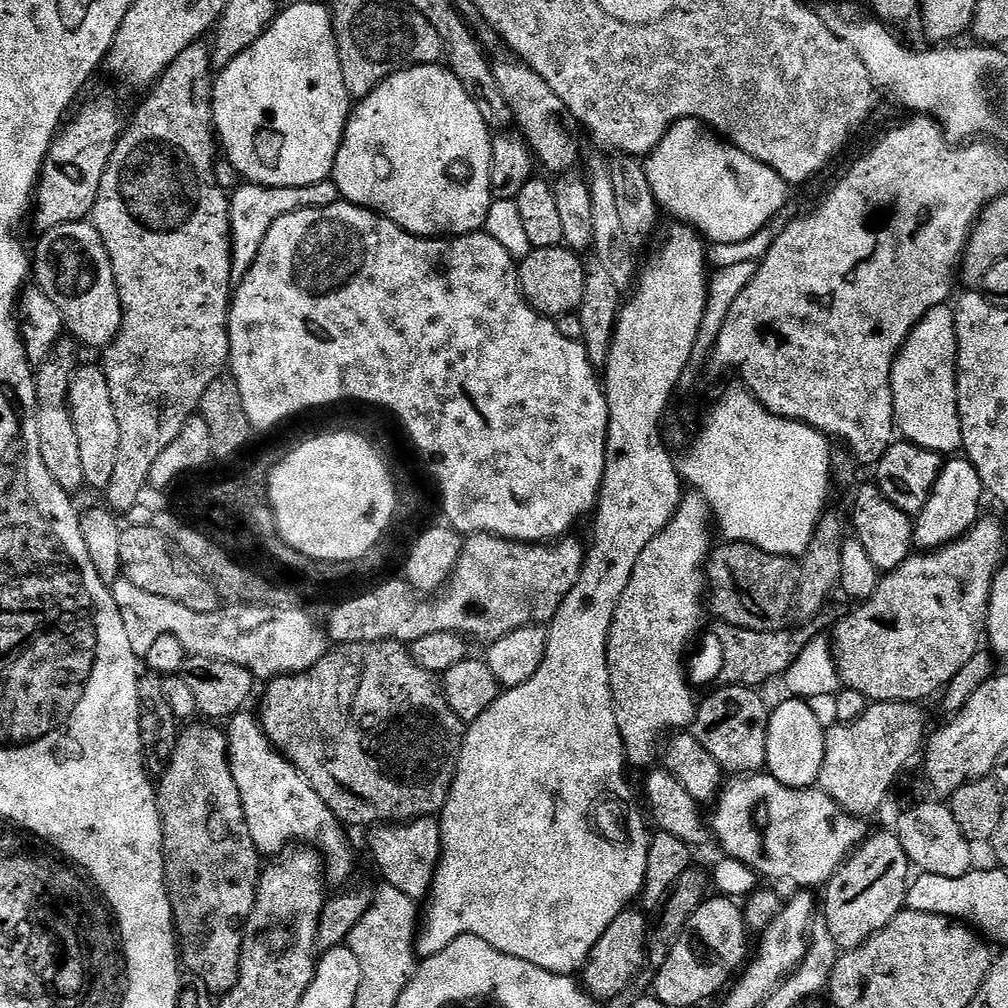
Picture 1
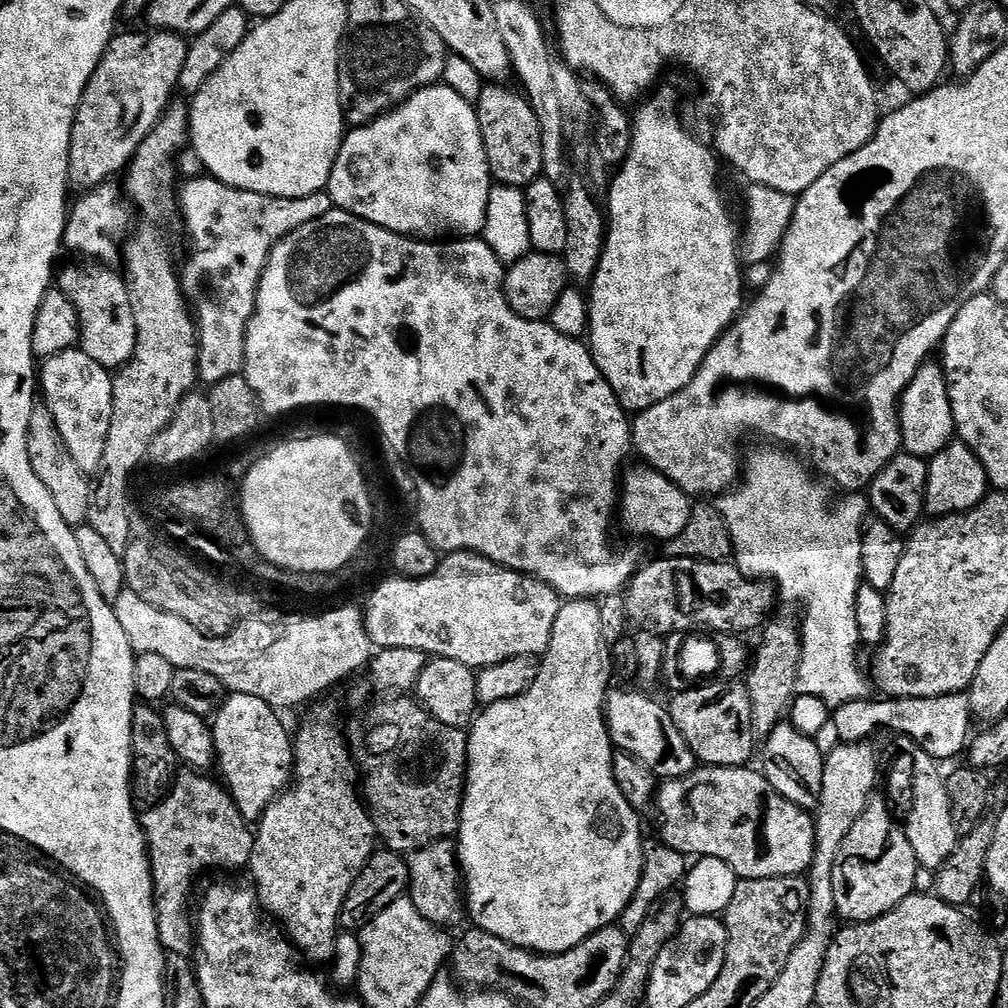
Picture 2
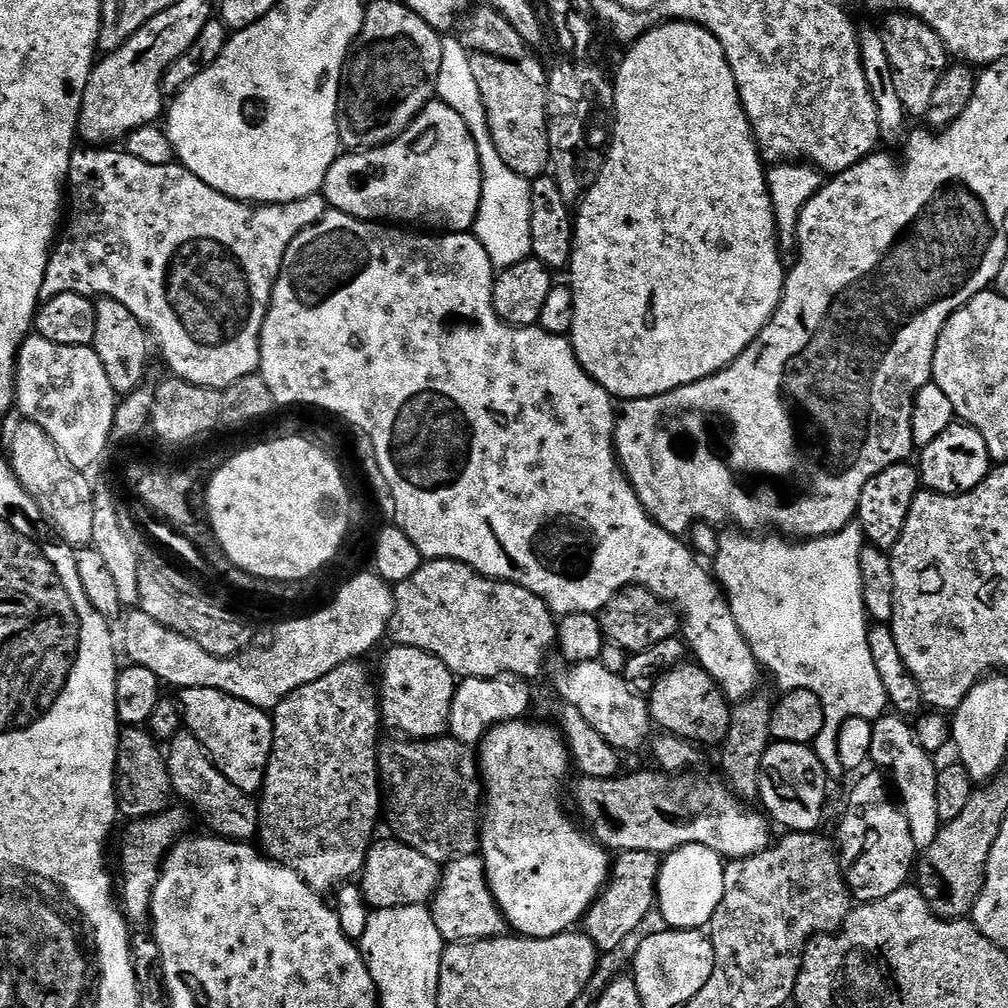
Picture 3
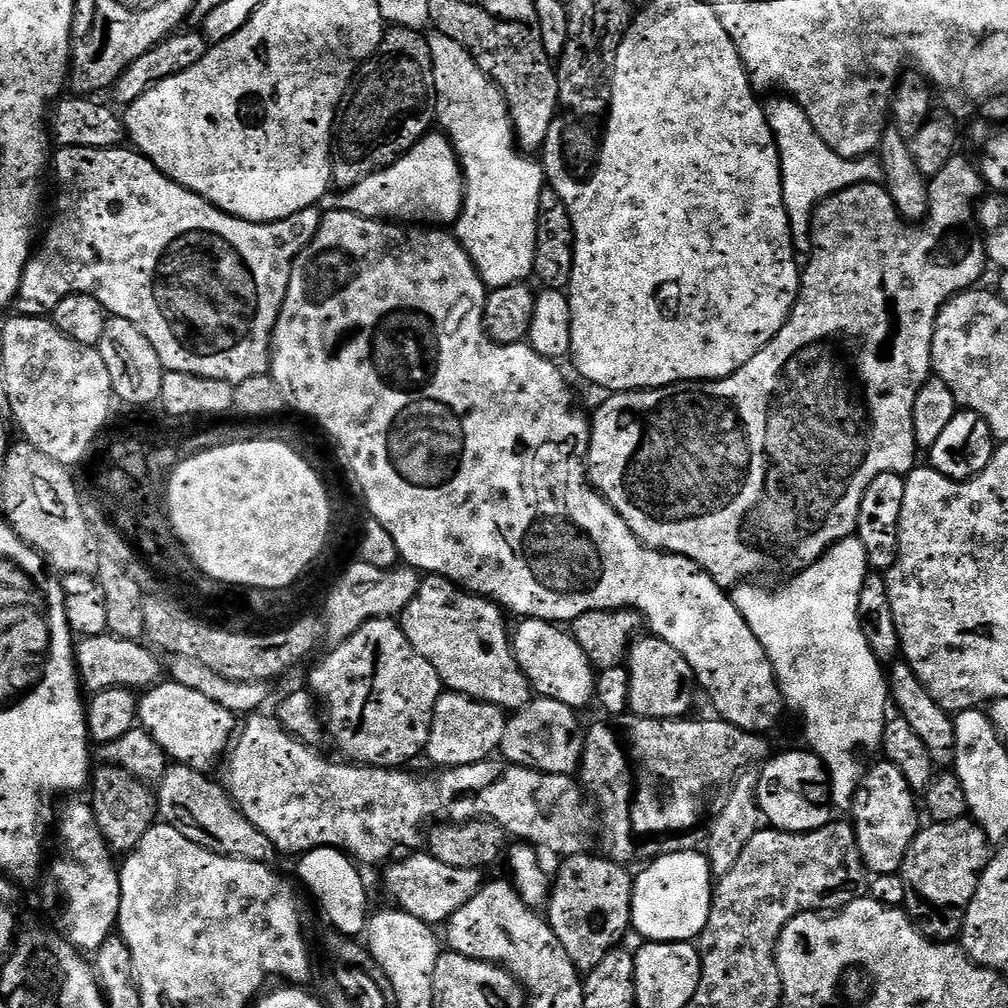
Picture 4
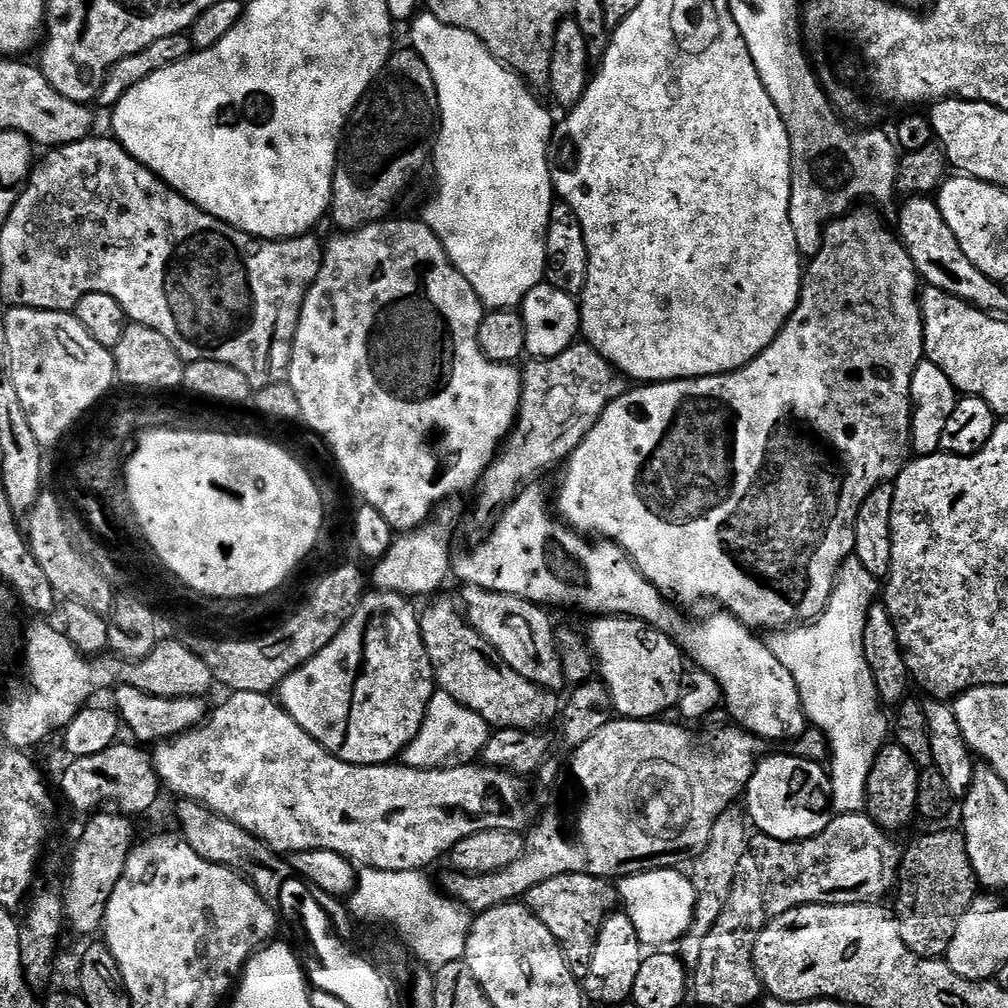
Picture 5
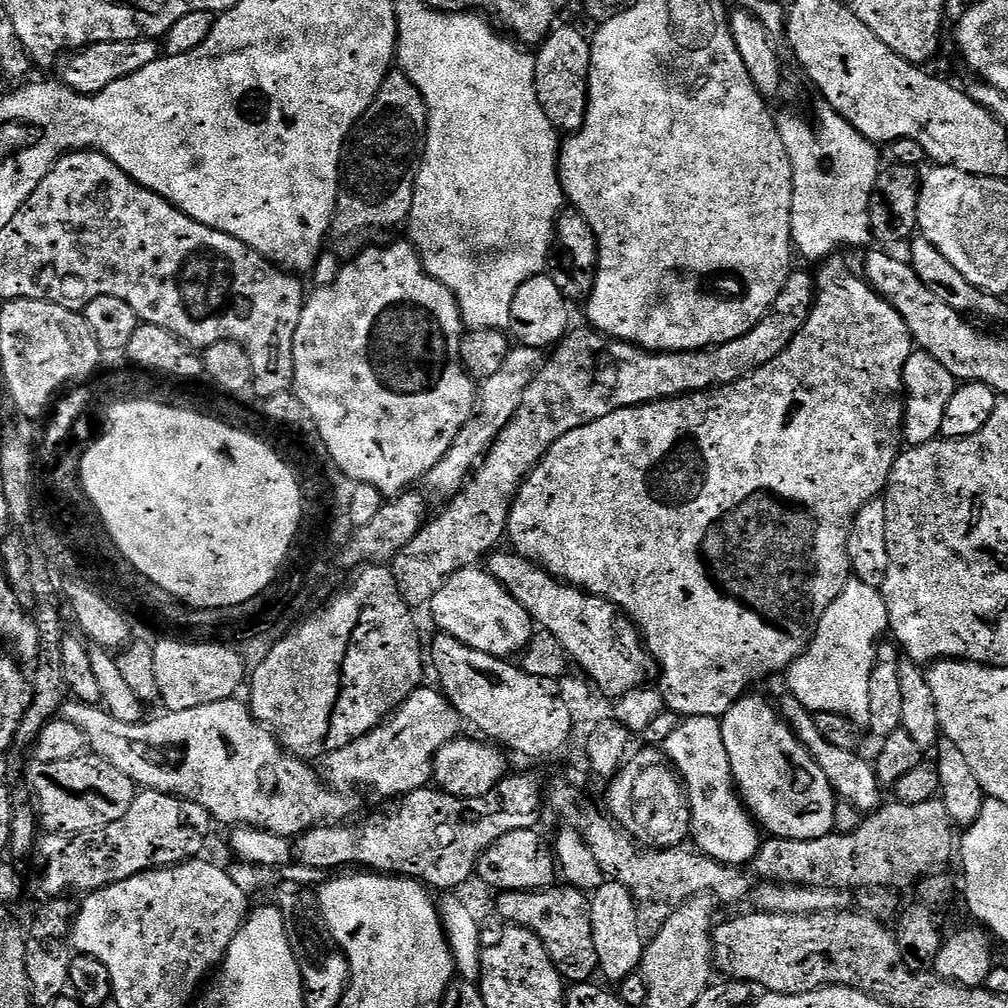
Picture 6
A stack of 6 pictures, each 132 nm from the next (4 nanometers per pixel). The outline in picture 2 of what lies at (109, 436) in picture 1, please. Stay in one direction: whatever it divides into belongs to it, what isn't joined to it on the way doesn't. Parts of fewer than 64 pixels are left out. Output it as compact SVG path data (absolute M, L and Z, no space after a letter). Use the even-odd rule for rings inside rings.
M79 347L47 357L38 368L38 388L42 393L43 407L50 410L70 454L74 454L74 462L78 462L86 474L99 473L102 454L106 454L106 438L114 414L113 379L109 369L94 362L94 358L80 351Z

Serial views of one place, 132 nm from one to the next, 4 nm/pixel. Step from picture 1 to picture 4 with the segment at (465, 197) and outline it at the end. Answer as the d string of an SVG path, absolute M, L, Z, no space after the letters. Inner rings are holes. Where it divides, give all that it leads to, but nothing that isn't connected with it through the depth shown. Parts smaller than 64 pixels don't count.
M433 130L428 135L422 137L418 143L413 146L406 154L402 154L389 168L384 168L381 172L370 174L370 178L362 178L362 182L358 182L353 188L345 188L339 194L340 204L339 211L353 212L367 220L383 220L385 222L399 222L404 226L452 226L460 218L460 211L464 209L464 169L460 166L460 158L456 155L456 148L451 140L444 135L443 131Z

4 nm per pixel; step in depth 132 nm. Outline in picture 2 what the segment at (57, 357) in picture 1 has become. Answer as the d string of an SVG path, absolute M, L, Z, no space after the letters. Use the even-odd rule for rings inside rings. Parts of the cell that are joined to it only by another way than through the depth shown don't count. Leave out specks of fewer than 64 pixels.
M37 407L30 414L30 430L28 431L28 453L30 464L38 478L42 478L42 486L50 490L50 498L58 505L58 514L66 518L66 522L79 526L88 518L88 511L92 505L92 489L89 477L74 462L74 454L66 446L60 427L54 422L50 410L46 407Z

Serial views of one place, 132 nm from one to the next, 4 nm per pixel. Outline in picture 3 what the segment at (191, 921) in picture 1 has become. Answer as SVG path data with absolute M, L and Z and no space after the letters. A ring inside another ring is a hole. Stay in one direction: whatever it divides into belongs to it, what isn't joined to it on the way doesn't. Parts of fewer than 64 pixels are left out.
M169 807L166 812L159 812L147 820L134 820L120 836L120 872L118 876L124 885L119 885L118 900L129 925L147 925L152 911L152 890L164 867L164 858L176 841L185 835L188 828L189 813L183 807Z

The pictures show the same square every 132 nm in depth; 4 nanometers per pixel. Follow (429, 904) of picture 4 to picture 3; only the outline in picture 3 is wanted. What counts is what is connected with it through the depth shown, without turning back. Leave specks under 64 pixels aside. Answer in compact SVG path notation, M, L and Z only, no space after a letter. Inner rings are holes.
M377 839L366 854L364 869L358 877L358 887L369 909L397 908L398 906L427 905L440 885L441 865L434 863L426 854L418 854L401 840Z

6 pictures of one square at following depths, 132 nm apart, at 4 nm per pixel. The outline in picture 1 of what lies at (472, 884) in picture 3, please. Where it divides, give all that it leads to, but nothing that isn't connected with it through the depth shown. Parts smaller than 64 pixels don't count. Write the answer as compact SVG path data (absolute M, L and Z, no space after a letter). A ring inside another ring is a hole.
M423 816L410 821L409 824L376 826L367 833L367 836L372 860L380 867L379 879L383 883L394 886L394 890L402 890L406 898L417 902L427 901L442 850L442 830L439 819Z

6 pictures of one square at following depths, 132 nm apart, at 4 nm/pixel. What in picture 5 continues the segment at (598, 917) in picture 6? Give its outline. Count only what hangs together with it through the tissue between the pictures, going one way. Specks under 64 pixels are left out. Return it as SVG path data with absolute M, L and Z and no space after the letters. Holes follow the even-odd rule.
M613 910L602 922L598 930L598 938L594 946L594 954L590 958L588 972L582 977L582 991L589 1001L596 1004L628 1004L632 998L634 990L634 978L638 978L638 970L642 966L645 949L642 947L638 938L638 932L634 928L634 923L630 920L624 910Z

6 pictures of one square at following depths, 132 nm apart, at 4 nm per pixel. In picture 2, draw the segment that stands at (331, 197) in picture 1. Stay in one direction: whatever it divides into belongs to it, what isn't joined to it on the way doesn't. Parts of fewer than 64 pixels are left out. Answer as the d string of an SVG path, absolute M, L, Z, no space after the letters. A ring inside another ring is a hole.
M207 174L189 179L184 185L178 192L178 208L182 216L184 212L184 224L192 239L192 257L182 264L182 287L194 313L196 331L200 333L199 379L211 386L222 382L222 378L239 376L244 371L246 330L250 318L256 314L256 291L272 247L284 236L298 230L298 226L306 226L306 222L330 214L334 205L327 190L306 194L306 198L278 198L231 188Z

